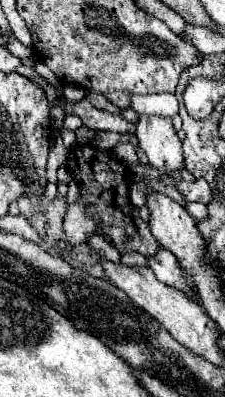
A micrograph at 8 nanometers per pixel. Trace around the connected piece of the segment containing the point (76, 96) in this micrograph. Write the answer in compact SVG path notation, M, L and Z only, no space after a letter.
M66 84L63 90L66 100L71 104L79 102L86 96L86 89L81 86Z

